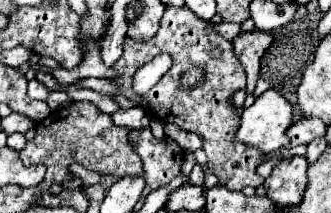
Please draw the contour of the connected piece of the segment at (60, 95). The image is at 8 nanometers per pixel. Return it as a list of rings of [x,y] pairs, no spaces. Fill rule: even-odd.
[[[53,91],[48,97],[47,104],[53,111],[58,111],[58,109],[67,107],[74,103],[65,92],[63,91]]]

